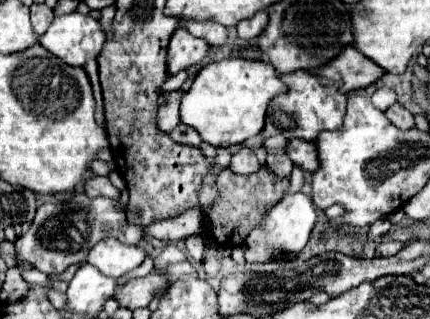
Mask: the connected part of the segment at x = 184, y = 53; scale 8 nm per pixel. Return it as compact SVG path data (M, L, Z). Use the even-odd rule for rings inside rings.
M175 30L169 46L167 46L167 70L169 76L177 74L179 70L185 70L193 64L199 64L205 56L209 46L201 38L193 38L187 30Z

